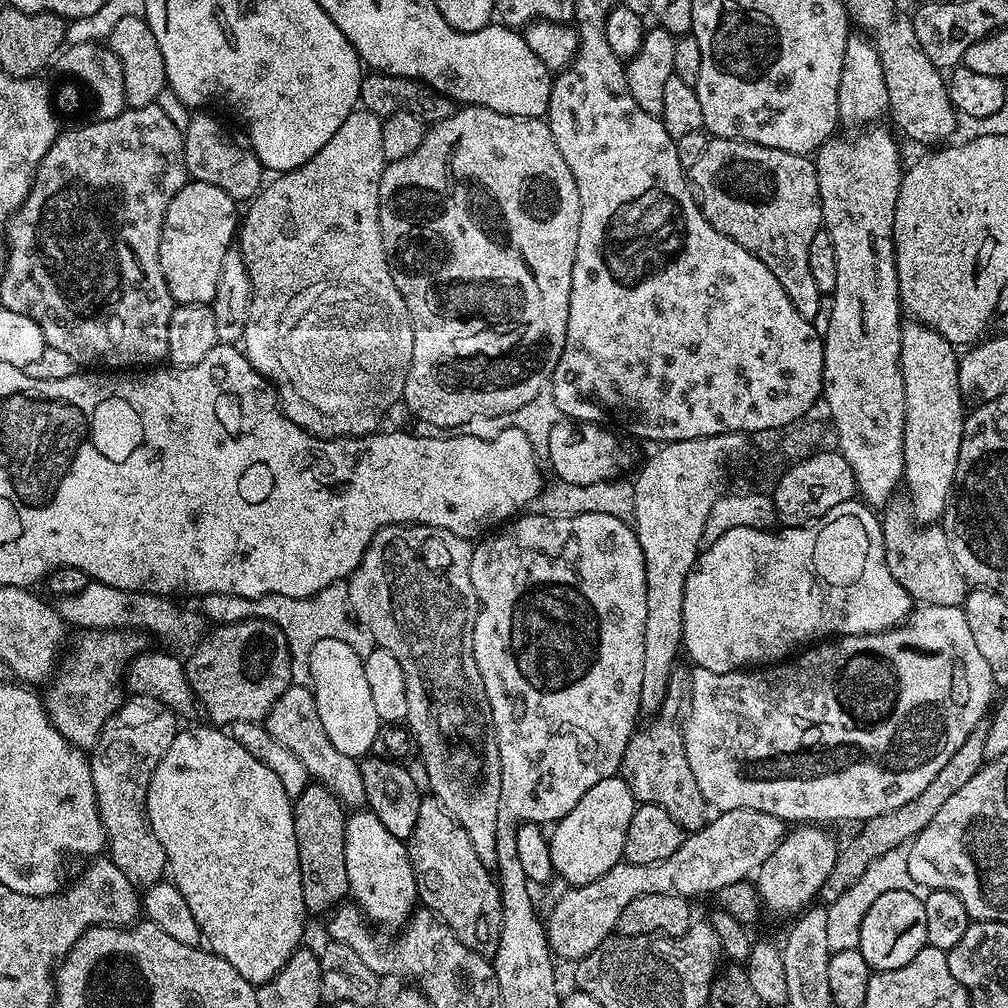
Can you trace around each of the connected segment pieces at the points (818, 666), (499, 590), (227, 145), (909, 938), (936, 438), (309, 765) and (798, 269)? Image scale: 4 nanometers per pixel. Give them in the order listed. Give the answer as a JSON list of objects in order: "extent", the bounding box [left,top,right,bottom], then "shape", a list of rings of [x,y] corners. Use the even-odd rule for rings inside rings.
[{"extent":[682,604,994,822],"shape":[[[925,604],[917,607],[915,611],[909,615],[905,623],[895,628],[890,628],[886,632],[867,632],[861,636],[842,636],[829,639],[827,642],[816,642],[779,662],[773,663],[771,666],[765,667],[763,670],[711,672],[705,668],[693,667],[691,671],[692,681],[688,684],[688,717],[685,718],[684,724],[682,723],[682,731],[684,733],[684,745],[686,746],[686,758],[690,762],[690,770],[694,770],[694,782],[698,782],[698,790],[702,790],[705,801],[707,801],[711,807],[713,804],[716,810],[720,812],[729,812],[730,810],[738,810],[739,808],[753,808],[759,812],[778,814],[780,819],[785,822],[791,822],[791,820],[800,820],[796,822],[824,822],[820,820],[856,820],[855,822],[863,822],[875,816],[886,814],[890,810],[894,810],[898,806],[902,806],[906,802],[918,798],[918,794],[922,794],[922,790],[926,790],[926,786],[930,786],[930,782],[934,782],[934,774],[938,774],[938,770],[942,770],[942,766],[946,766],[946,762],[950,762],[950,758],[954,758],[958,746],[962,746],[962,742],[966,742],[966,738],[970,738],[970,734],[974,729],[981,727],[983,720],[980,719],[982,719],[984,715],[986,715],[985,717],[989,715],[990,709],[994,704],[994,696],[992,700],[994,685],[992,683],[990,666],[986,666],[986,658],[982,658],[981,652],[978,651],[978,645],[974,642],[974,634],[970,632],[970,622],[966,622],[966,614],[964,613],[963,607],[955,608],[954,606]],[[852,660],[874,660],[876,664],[880,664],[880,666],[886,670],[888,680],[890,680],[890,702],[888,702],[888,708],[886,708],[882,714],[870,718],[870,702],[864,704],[862,698],[858,698],[858,702],[852,702],[852,704],[846,702],[846,698],[844,698],[844,672],[846,672],[846,668],[850,666]]]},{"extent":[470,513,646,834],"shape":[[[578,513],[576,516],[524,515],[528,514],[517,515],[511,522],[505,523],[499,529],[501,532],[489,544],[477,543],[472,549],[470,562],[470,582],[478,605],[472,631],[472,653],[482,678],[484,698],[490,713],[490,728],[500,755],[500,790],[494,819],[503,834],[516,832],[521,822],[547,826],[548,823],[551,825],[560,821],[570,814],[570,810],[574,810],[575,804],[595,783],[617,775],[628,739],[638,726],[636,715],[642,712],[640,691],[646,626],[646,574],[635,531],[627,523],[624,525],[621,517],[606,513]]]},{"extent":[183,116,266,202],"shape":[[[196,116],[189,122],[188,128],[183,129],[184,133],[184,164],[188,168],[189,177],[192,180],[201,180],[210,186],[218,186],[218,190],[226,190],[233,200],[237,202],[251,201],[252,197],[260,191],[266,180],[266,169],[260,163],[259,158],[252,153],[251,147],[243,143],[235,144],[230,137],[224,133],[224,128],[212,116]]]},{"extent":[858,886,927,972],"shape":[[[901,886],[882,894],[866,911],[860,926],[858,949],[869,969],[889,972],[898,970],[898,966],[906,966],[906,962],[921,952],[927,942],[924,901],[919,895],[916,897],[914,893],[907,892],[907,887]]]},{"extent":[900,322,966,526],"shape":[[[908,322],[900,329],[900,369],[902,370],[902,382],[905,383],[905,430],[904,430],[904,470],[902,473],[903,487],[908,487],[906,499],[912,510],[912,518],[920,526],[932,526],[943,517],[946,506],[952,498],[952,479],[958,466],[958,454],[960,443],[964,437],[964,422],[966,419],[966,407],[964,408],[965,397],[960,390],[960,362],[957,349],[946,338],[919,322]]]},{"extent":[265,684,365,810],"shape":[[[292,684],[276,700],[275,706],[268,713],[265,728],[272,737],[277,738],[282,746],[293,750],[298,755],[311,779],[323,784],[349,809],[356,810],[365,805],[364,788],[360,765],[353,756],[341,754],[335,749],[322,718],[318,713],[316,695],[304,684]]]},{"extent":[690,138,824,320],"shape":[[[712,138],[706,150],[702,150],[702,158],[698,158],[690,170],[690,183],[704,217],[722,234],[731,236],[738,246],[761,260],[766,270],[782,282],[782,290],[786,290],[790,302],[794,302],[794,310],[798,310],[802,318],[813,320],[820,309],[822,294],[810,274],[810,242],[814,234],[822,231],[824,218],[820,209],[815,163],[799,152],[767,148],[761,144],[751,144],[748,140]]]}]

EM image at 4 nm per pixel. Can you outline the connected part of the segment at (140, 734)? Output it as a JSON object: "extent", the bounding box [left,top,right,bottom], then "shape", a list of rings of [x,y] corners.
{"extent":[90,695,178,890],"shape":[[[133,695],[125,699],[119,710],[106,721],[100,737],[96,739],[95,748],[90,752],[96,808],[100,811],[100,821],[104,827],[107,855],[112,855],[111,867],[140,890],[147,890],[152,885],[161,883],[163,876],[160,875],[165,875],[168,867],[166,850],[162,850],[162,842],[158,842],[148,825],[148,814],[144,811],[144,796],[148,793],[148,784],[152,781],[152,771],[160,765],[178,735],[176,723],[176,713],[156,697]]]}

